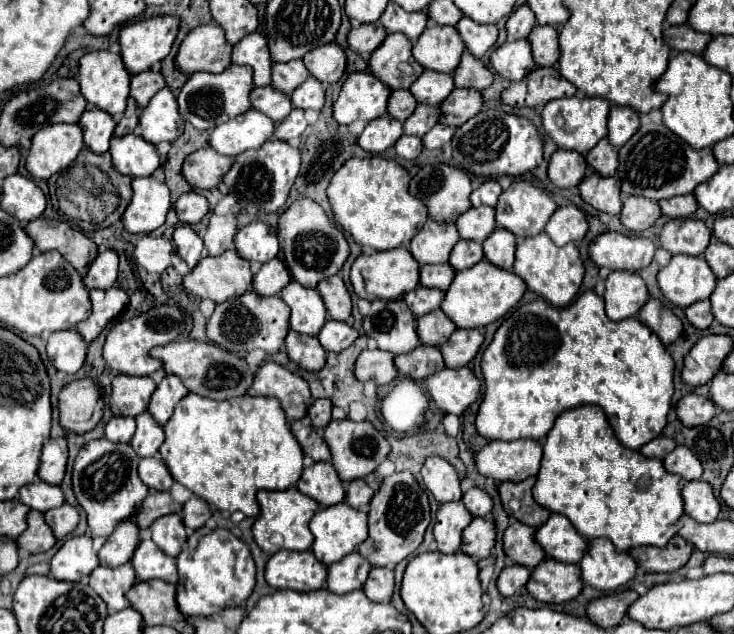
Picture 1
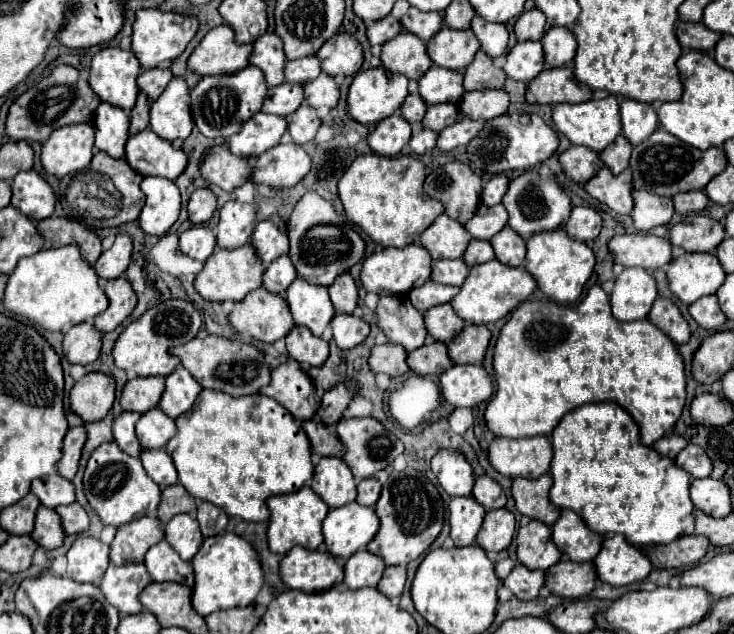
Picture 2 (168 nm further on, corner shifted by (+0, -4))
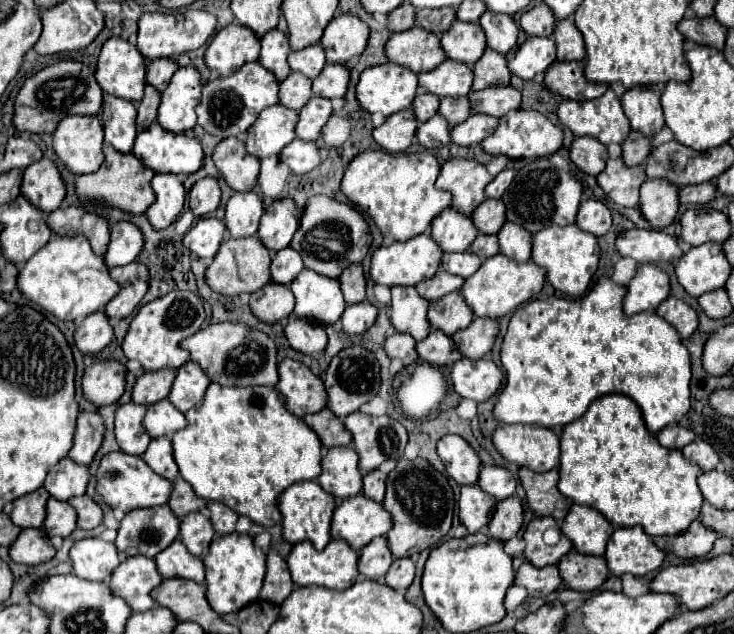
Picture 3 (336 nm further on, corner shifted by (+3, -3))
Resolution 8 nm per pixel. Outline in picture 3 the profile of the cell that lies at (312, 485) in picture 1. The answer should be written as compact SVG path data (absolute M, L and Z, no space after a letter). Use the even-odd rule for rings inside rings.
M349 446L329 448L323 458L323 474L319 484L337 500L359 494L363 488L363 474L359 472L359 456Z

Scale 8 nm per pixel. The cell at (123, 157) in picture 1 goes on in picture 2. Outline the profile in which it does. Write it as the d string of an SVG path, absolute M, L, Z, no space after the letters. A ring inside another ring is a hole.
M144 129L128 139L124 159L144 177L156 175L166 179L176 179L188 163L182 149L176 149L170 141L156 137L150 129Z

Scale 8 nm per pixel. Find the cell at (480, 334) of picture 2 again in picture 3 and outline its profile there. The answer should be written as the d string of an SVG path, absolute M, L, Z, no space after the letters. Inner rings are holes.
M473 318L469 328L455 332L451 338L465 358L477 360L491 352L499 336L499 322L495 318Z

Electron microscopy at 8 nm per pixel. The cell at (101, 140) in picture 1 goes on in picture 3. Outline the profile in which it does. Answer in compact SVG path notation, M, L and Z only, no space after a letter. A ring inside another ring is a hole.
M111 94L103 96L99 120L105 130L105 142L117 148L119 152L133 150L133 142L137 136L135 118L137 118L137 110L133 102Z

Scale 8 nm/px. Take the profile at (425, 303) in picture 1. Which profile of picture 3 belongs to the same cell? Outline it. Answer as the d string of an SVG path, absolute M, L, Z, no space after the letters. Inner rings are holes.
M439 270L437 276L429 278L429 280L423 280L421 284L417 284L417 292L429 300L437 300L437 298L443 298L445 294L449 292L455 292L463 286L463 278L461 276L453 276L445 270Z

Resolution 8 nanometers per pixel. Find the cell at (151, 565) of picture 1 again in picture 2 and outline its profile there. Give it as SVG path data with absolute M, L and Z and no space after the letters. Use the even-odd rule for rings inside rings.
M160 541L154 547L148 549L144 557L144 565L148 569L148 575L152 581L176 581L180 585L192 587L192 567L190 563L182 561L178 553L166 543ZM172 577L190 577L190 579L172 579Z

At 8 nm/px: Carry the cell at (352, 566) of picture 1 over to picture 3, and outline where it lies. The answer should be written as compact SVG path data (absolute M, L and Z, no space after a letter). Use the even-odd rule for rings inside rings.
M379 536L369 546L365 546L361 550L359 568L361 568L363 578L377 580L379 576L385 576L387 574L391 562L393 562L393 554L389 550L387 538L385 536Z

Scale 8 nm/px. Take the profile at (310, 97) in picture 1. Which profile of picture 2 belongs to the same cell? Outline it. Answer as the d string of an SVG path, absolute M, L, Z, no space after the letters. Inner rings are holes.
M320 73L320 77L316 77L316 81L310 81L308 85L304 85L304 101L314 109L336 107L338 95L340 95L338 85L326 73Z

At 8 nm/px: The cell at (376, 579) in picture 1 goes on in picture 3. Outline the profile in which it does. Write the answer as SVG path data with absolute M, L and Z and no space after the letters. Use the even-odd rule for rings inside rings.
M395 558L389 572L387 584L395 590L407 590L415 578L415 564L411 558Z

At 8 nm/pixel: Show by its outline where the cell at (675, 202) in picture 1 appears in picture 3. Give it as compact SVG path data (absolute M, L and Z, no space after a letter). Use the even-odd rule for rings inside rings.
M703 182L695 186L683 186L679 192L681 204L707 204L717 194L717 186L713 182Z

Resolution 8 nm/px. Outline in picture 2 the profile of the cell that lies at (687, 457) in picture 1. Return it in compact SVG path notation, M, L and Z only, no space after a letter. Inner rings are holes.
M686 445L678 455L676 455L676 465L680 465L680 469L688 471L694 479L700 477L708 477L712 471L712 463L708 461L704 449L700 449L698 445Z

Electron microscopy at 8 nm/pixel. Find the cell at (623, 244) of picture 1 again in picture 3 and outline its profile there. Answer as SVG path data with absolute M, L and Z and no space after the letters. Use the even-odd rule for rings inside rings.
M627 230L617 238L617 250L621 256L629 256L641 264L645 262L675 262L681 258L677 238L663 230Z

